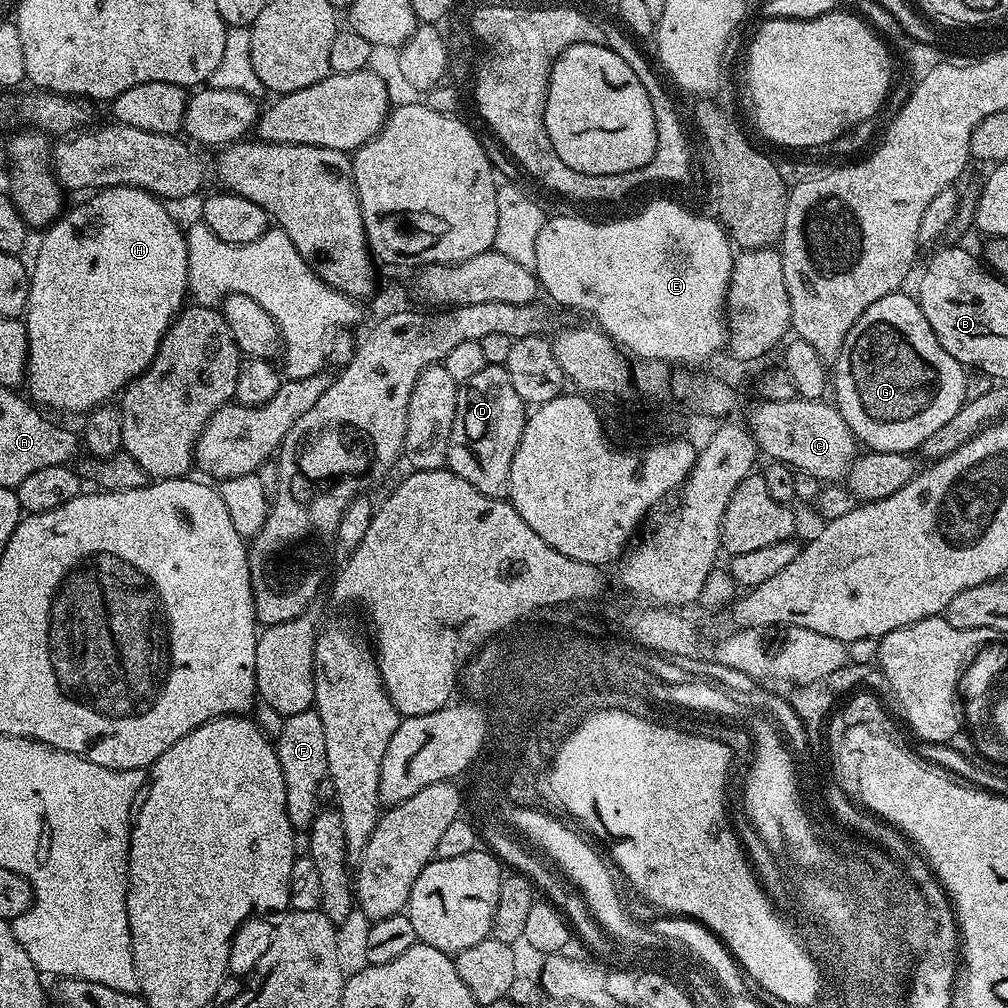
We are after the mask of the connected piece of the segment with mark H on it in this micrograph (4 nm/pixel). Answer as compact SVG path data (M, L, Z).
M102 188L91 193L89 200L81 202L77 208L69 207L54 224L43 229L40 253L36 265L30 268L28 285L28 306L26 327L28 330L28 366L26 369L27 395L33 404L45 409L57 408L60 412L81 412L87 414L101 404L111 401L129 383L145 372L160 349L160 340L173 320L185 307L188 290L188 238L185 229L168 213L169 205L161 197L141 188Z

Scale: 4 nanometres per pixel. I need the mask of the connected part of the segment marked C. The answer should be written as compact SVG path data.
M761 399L760 404L752 408L752 413L746 419L746 427L756 439L757 449L768 455L769 461L777 460L788 465L796 472L805 472L821 482L840 482L848 475L848 467L856 460L858 455L858 441L846 426L839 408L831 403L824 404L823 399L819 400L787 400L786 402L774 402L773 400Z

